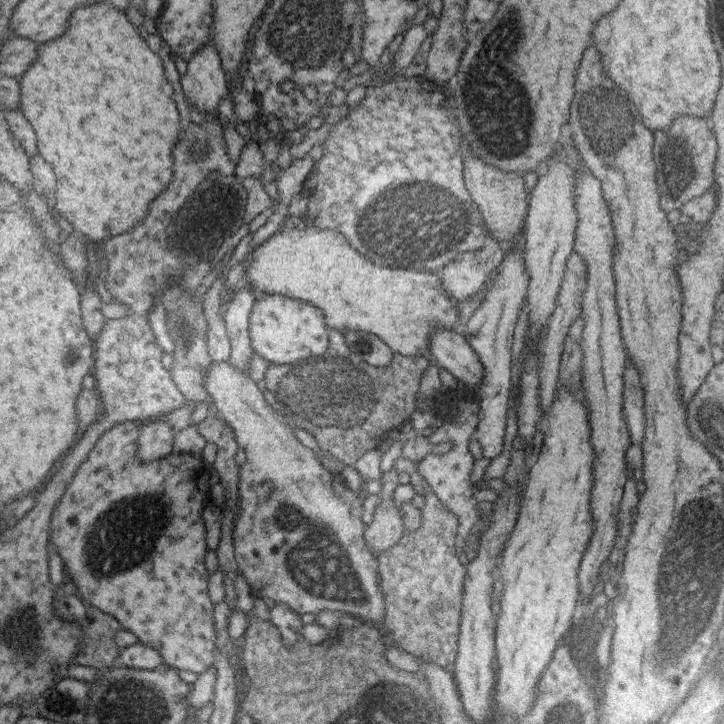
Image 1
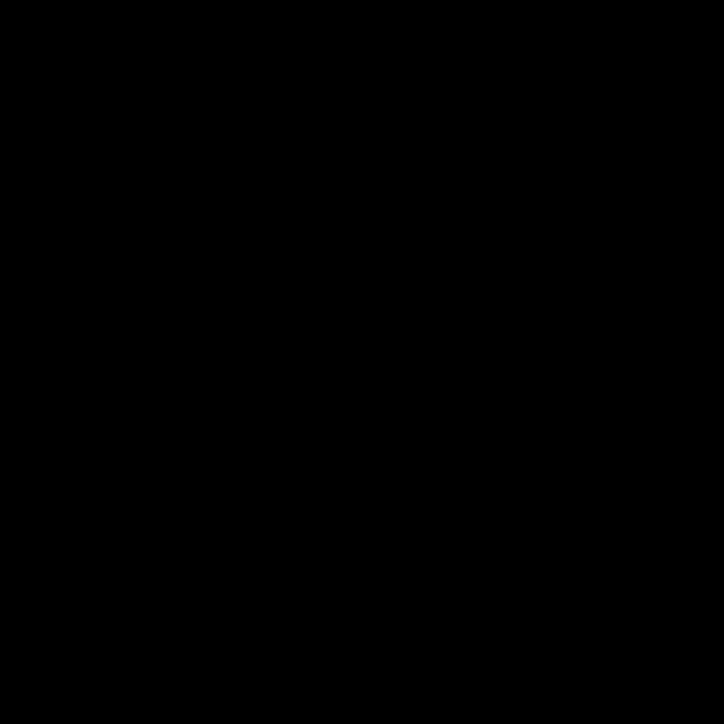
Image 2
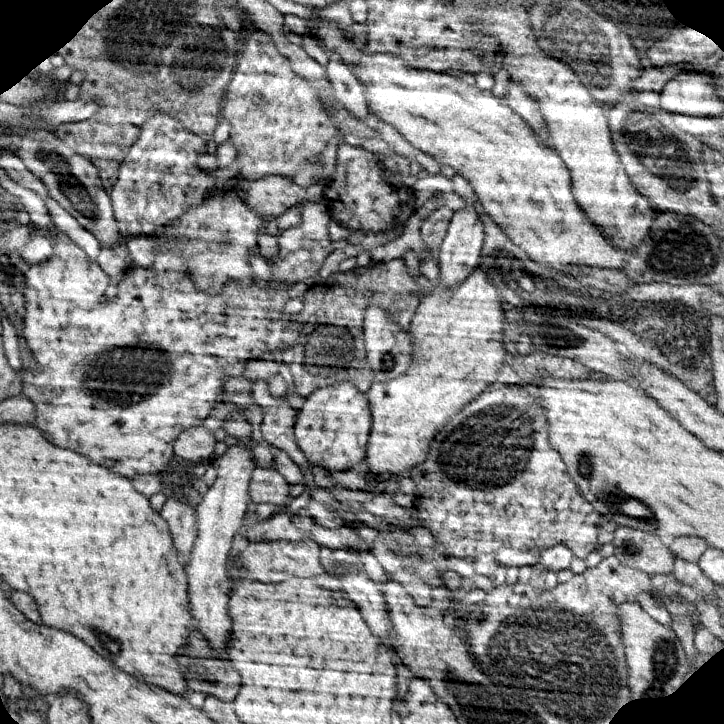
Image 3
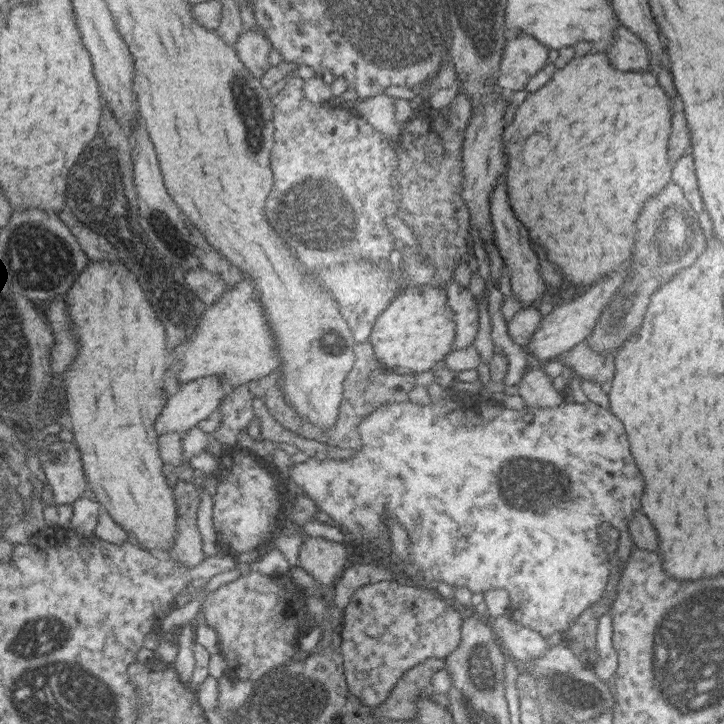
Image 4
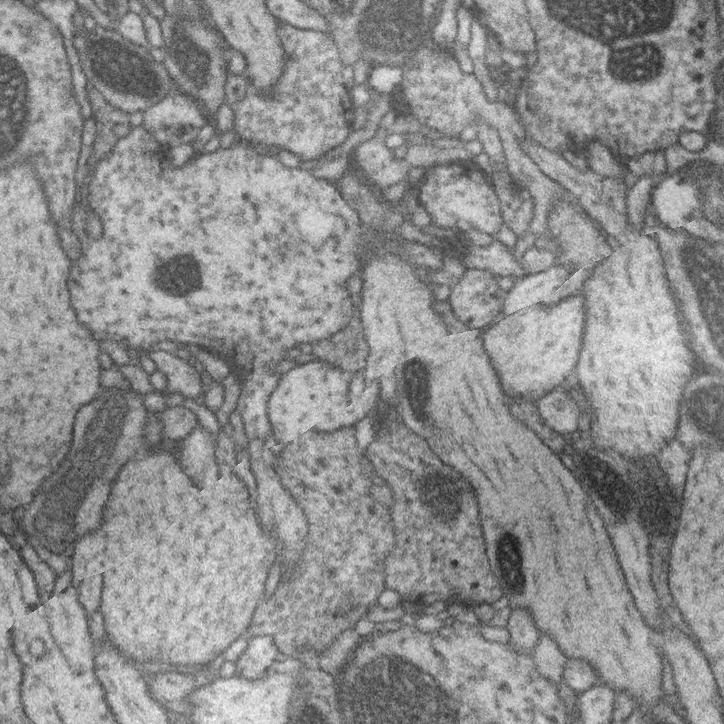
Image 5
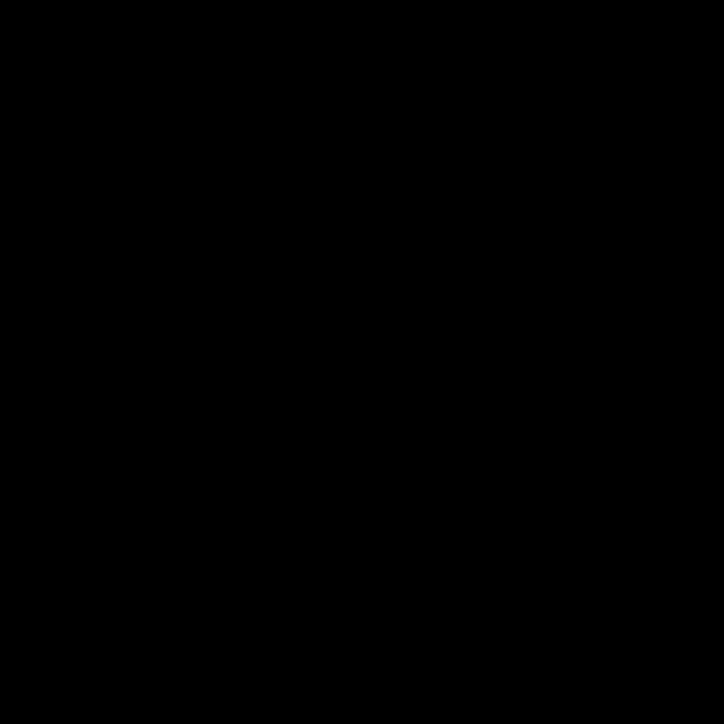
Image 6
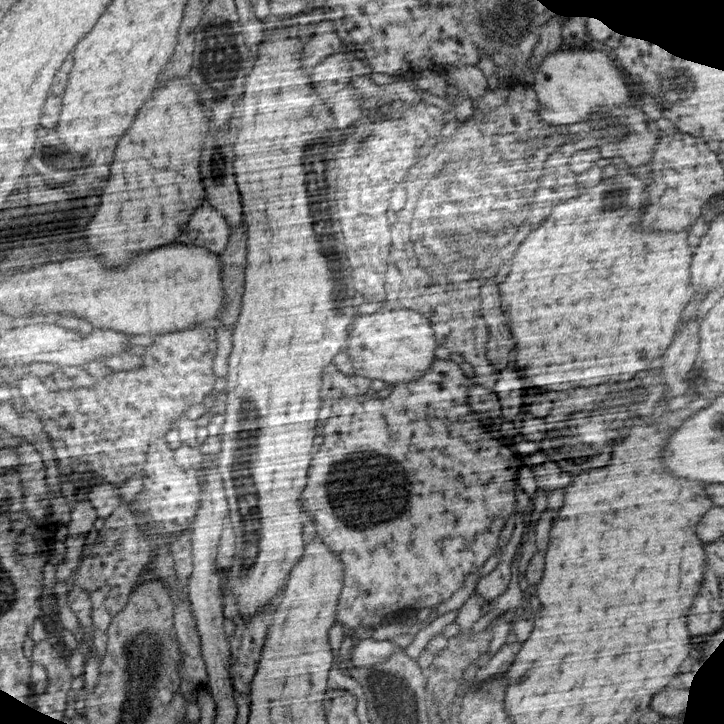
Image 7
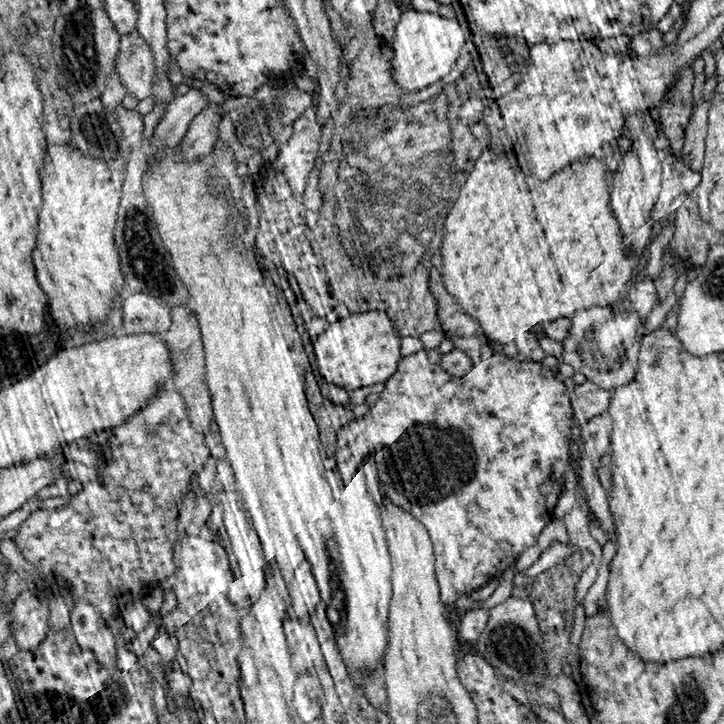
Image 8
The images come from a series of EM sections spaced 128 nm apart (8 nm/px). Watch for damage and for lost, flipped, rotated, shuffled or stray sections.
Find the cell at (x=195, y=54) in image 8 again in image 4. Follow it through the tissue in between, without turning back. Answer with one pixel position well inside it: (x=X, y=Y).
(x=377, y=15)

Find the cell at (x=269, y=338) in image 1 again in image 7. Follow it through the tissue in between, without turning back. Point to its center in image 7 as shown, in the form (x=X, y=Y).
(x=394, y=346)

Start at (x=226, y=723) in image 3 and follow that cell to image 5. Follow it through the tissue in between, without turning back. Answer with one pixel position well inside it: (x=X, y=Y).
(x=44, y=577)

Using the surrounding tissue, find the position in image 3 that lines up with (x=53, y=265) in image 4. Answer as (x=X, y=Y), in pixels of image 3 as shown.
(x=664, y=246)

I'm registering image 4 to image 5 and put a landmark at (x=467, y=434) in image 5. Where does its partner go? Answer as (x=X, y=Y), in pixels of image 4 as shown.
(x=281, y=272)

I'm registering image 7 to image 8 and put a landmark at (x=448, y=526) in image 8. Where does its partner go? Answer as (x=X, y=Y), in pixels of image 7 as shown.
(x=365, y=551)

